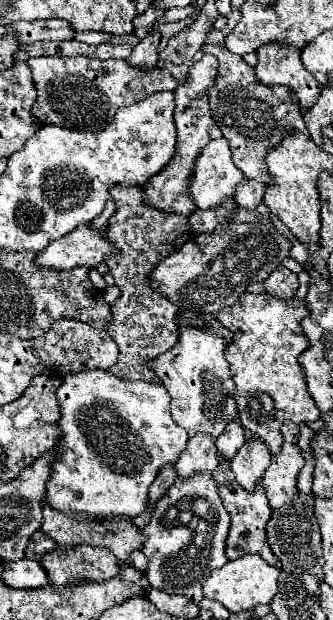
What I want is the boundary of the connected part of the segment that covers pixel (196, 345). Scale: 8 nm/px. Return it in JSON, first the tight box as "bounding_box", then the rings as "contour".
{"bounding_box":[149,312,237,438],"contour":[[[183,312],[179,316],[179,340],[177,344],[167,350],[165,354],[159,354],[157,358],[149,360],[149,366],[155,370],[155,374],[161,378],[163,386],[171,394],[171,416],[173,420],[187,430],[189,436],[207,434],[211,438],[217,438],[223,428],[227,426],[227,420],[237,420],[237,408],[235,408],[235,382],[231,378],[229,362],[225,360],[225,342],[221,338],[213,338],[213,334],[199,332],[197,326],[197,314]]]}

